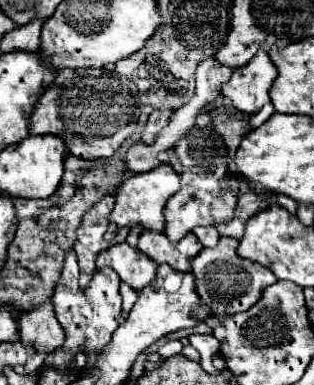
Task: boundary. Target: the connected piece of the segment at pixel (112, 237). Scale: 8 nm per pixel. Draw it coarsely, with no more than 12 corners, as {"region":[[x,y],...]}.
{"region":[[113,198],[91,208],[77,230],[75,254],[91,280],[99,252],[125,242],[129,230],[109,220]]}

